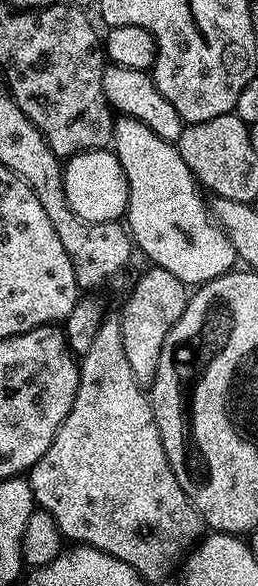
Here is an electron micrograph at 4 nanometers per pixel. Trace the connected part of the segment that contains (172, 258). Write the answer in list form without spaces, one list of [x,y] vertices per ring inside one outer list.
[[[118,115],[113,122],[111,150],[119,158],[119,166],[123,166],[123,174],[127,178],[127,227],[140,255],[142,252],[150,265],[175,274],[175,278],[182,280],[186,286],[200,286],[225,272],[234,271],[238,263],[235,246],[231,246],[231,238],[227,238],[225,231],[214,220],[201,185],[191,174],[187,162],[183,162],[174,141],[159,138],[155,130],[147,130],[147,126],[135,118]]]

